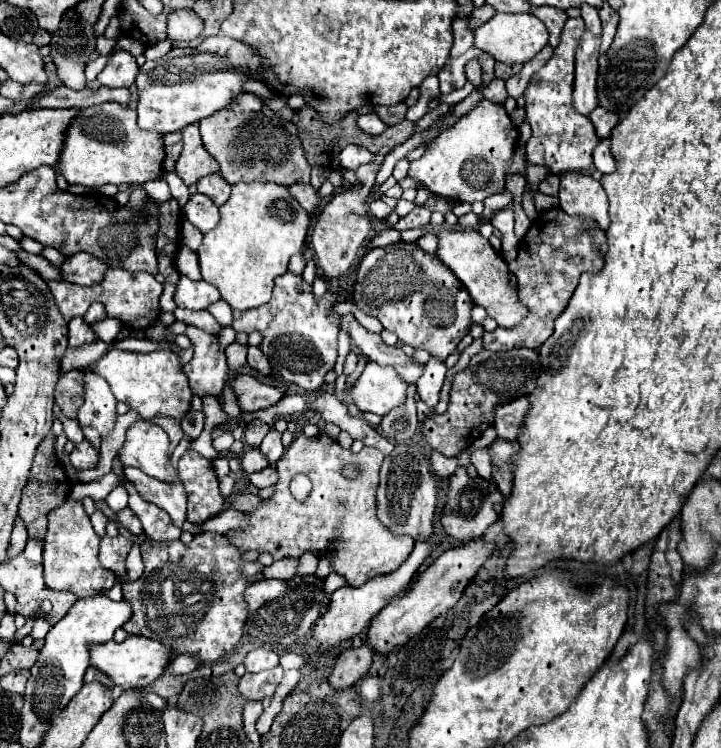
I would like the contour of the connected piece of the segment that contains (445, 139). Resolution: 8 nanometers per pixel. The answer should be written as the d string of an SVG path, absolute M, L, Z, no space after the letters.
M483 99L467 117L427 145L421 159L413 161L409 175L425 185L433 195L453 201L485 201L493 193L505 189L505 175L511 165L515 145L519 139L517 127L511 123L503 105Z

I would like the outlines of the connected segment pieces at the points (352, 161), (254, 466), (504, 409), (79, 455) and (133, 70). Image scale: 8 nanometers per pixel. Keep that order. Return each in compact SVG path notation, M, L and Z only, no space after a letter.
M347 145L339 153L341 167L343 169L353 169L353 171L359 165L363 165L363 163L371 163L371 159L373 159L373 153L367 151L367 149L363 149L363 147L359 147L359 145Z
M249 449L245 451L245 455L241 457L241 467L243 471L247 473L253 473L253 471L261 471L265 467L269 467L269 459L259 451L259 449Z
M519 397L519 399L495 409L493 427L497 427L497 435L507 441L517 441L529 409L531 409L531 403L527 397Z
M83 441L83 443L75 445L75 449L69 455L69 463L75 469L91 469L91 467L97 465L97 461L99 461L97 449L89 441Z
M117 51L105 65L105 69L97 75L97 81L105 87L131 87L135 83L135 77L139 73L139 67L135 63L135 57L127 51Z

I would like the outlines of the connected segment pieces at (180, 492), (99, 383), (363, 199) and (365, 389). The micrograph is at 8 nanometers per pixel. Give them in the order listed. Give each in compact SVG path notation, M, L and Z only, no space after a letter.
M125 467L125 477L135 485L139 495L161 509L165 509L173 521L173 525L183 527L185 511L187 511L187 493L181 485L167 485L163 481L155 481L147 477L137 467Z
M85 369L85 373L87 373L85 403L77 413L77 421L83 429L93 427L101 433L101 437L107 437L113 431L117 421L117 409L115 409L117 399L113 397L103 377L99 377L97 373L91 373L89 369Z
M357 185L351 189L345 189L337 193L317 215L313 233L311 233L311 245L315 251L315 261L321 271L325 271L325 277L341 277L348 272L357 259L361 257L363 247L377 235L373 229L373 221L369 219L369 187Z
M369 361L353 385L351 397L361 411L385 415L393 407L405 403L407 383L395 373L393 367Z

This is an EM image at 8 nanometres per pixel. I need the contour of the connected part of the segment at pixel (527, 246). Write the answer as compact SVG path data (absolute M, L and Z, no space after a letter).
M561 207L539 213L519 243L517 259L509 263L519 281L519 301L529 309L529 315L517 327L498 326L495 331L485 333L485 349L509 351L513 347L541 347L551 337L555 319L565 311L571 295L575 293L581 273L599 273L603 269L605 249L607 235L591 217L567 215Z

